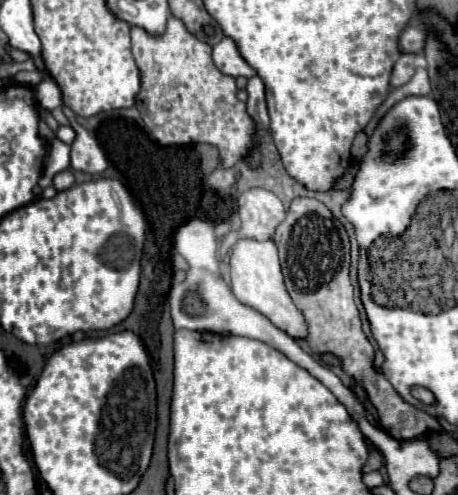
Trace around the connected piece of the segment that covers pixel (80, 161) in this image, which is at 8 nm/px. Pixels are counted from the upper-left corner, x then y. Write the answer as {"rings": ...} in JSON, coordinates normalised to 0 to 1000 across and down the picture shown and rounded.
{"rings":[[[164,244],[155,248],[155,257],[168,269],[168,277],[164,277],[159,293],[155,293],[155,341],[190,349],[190,354],[225,349],[234,341],[234,317],[221,305],[207,277],[199,277],[190,269],[190,261],[181,261]]]}

